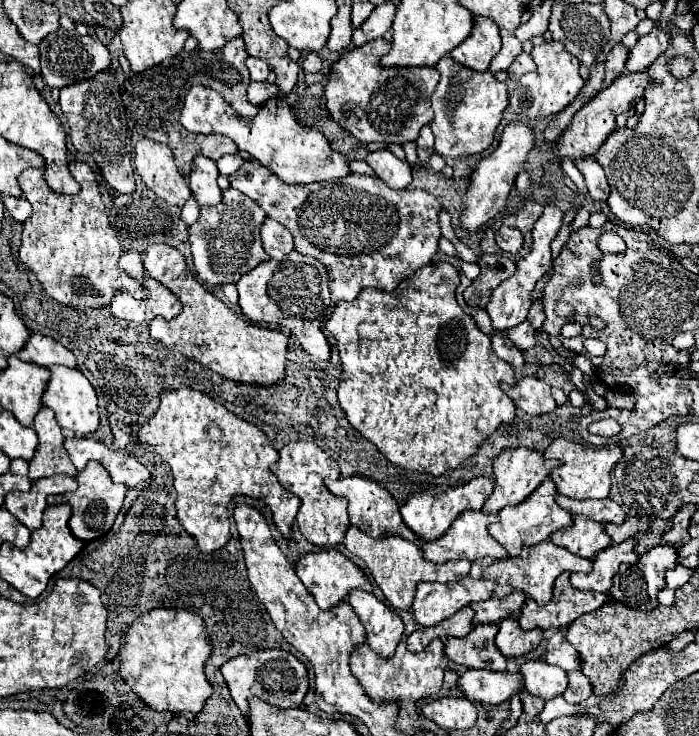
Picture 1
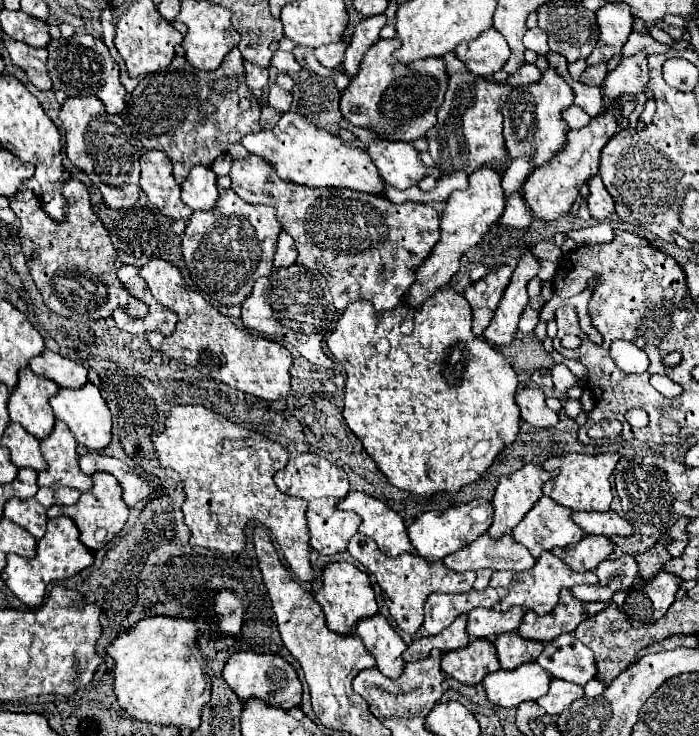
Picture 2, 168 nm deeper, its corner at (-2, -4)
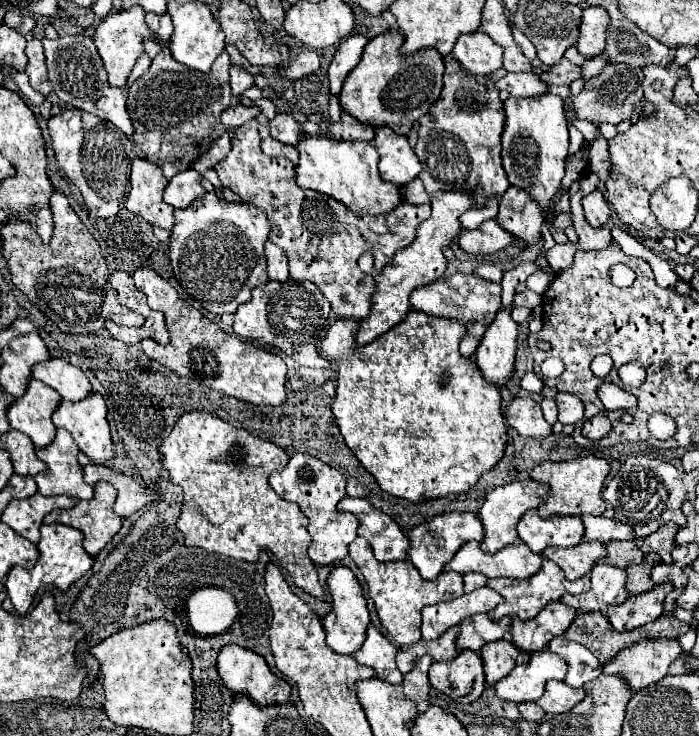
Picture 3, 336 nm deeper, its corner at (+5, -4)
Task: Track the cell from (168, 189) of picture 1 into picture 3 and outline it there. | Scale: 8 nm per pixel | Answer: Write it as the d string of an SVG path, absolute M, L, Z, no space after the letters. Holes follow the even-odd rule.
M141 158L132 160L131 192L127 196L125 208L143 216L153 226L172 230L174 208L163 202L165 186L167 178L159 166Z

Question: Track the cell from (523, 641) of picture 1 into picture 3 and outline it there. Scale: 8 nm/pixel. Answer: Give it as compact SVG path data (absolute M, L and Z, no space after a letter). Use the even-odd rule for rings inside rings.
M499 640L495 644L487 644L487 648L481 652L481 658L485 664L485 682L487 686L493 686L503 680L517 664L527 664L531 654L519 652L519 648L507 640Z

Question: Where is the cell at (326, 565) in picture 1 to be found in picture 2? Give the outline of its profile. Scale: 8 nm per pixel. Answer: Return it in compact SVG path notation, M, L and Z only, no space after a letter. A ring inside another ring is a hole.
M350 562L328 564L322 570L322 586L318 590L314 590L314 598L316 598L316 602L322 606L322 610L326 614L328 628L332 632L338 632L338 634L352 632L354 624L360 618L366 618L366 616L378 612L378 606L376 606L376 600L374 600L374 590L372 590L368 574L358 570Z

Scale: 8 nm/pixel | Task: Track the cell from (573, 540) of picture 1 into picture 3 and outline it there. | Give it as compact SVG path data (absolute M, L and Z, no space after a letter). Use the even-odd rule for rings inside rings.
M583 540L571 548L551 546L541 556L553 560L565 572L567 580L577 580L577 578L589 574L591 568L595 566L595 562L607 556L607 550L603 544L599 544L595 540L593 542Z

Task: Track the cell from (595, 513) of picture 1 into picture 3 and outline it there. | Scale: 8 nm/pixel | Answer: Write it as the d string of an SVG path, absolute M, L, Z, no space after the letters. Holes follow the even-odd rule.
M581 516L585 524L585 536L583 540L599 540L599 542L609 542L609 540L635 540L635 532L631 526L605 518L605 516Z

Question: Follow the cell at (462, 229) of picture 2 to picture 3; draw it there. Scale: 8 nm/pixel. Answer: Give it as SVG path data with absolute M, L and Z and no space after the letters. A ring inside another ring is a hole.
M431 192L431 208L433 214L419 226L417 238L407 248L395 252L393 260L383 266L375 278L375 294L371 296L371 314L359 322L359 330L355 334L355 342L365 346L385 334L389 328L399 324L409 314L409 296L417 286L433 282L443 276L447 268L447 260L443 256L443 248L451 246L461 232L459 216L471 208L471 200L463 192Z

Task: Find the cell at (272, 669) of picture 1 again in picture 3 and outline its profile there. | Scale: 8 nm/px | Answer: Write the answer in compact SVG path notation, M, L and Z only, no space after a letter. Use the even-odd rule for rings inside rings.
M229 644L225 646L221 652L219 652L219 658L217 658L217 670L219 670L219 676L223 678L225 686L231 690L231 692L241 692L241 694L247 694L255 704L259 706L273 706L273 704L283 704L289 700L289 694L291 694L291 686L275 676L265 658L255 654L253 650L249 648L243 648L243 646L235 646L235 644Z

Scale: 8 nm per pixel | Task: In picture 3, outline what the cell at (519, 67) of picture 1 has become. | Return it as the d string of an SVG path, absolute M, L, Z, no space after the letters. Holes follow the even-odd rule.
M533 72L507 74L505 78L495 82L495 88L505 90L515 98L533 98L533 96L541 96L543 92L547 92L547 84L543 84Z

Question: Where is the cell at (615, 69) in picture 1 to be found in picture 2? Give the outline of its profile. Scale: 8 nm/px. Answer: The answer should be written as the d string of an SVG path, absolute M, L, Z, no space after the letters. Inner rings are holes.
M602 62L602 64L594 64L594 66L588 66L588 68L586 68L586 72L580 76L580 82L602 88L606 74L608 74L608 66L606 66L606 62Z

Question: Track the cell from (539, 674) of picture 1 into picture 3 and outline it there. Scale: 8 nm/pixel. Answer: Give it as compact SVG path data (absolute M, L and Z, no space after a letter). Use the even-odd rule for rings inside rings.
M551 680L551 684L547 684L545 694L537 700L537 704L549 714L561 714L561 712L569 712L583 698L585 698L585 690L575 690L565 682Z

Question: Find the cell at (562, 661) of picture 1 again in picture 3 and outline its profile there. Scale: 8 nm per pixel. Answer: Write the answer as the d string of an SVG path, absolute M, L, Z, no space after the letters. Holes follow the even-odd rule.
M557 636L555 640L551 640L549 648L553 652L559 652L559 656L567 660L569 672L565 684L573 688L583 688L587 682L595 680L603 670L601 662L591 654L591 650L565 640L565 636Z

